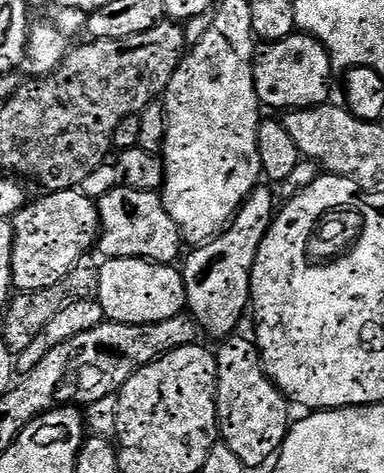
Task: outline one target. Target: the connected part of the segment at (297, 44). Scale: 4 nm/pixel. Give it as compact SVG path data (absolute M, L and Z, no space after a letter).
M297 32L277 42L261 45L252 71L261 107L287 112L322 106L329 101L328 85L334 73L332 58L327 48L311 34Z

